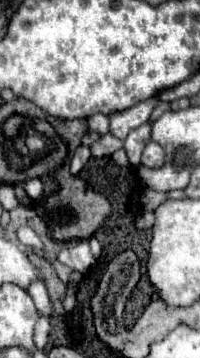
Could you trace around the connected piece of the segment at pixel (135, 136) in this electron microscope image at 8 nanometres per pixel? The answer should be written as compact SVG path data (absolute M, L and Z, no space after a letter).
M148 120L146 124L134 128L128 134L128 138L124 140L124 150L126 150L132 166L140 164L140 156L142 156L142 150L146 146L146 142L150 140L150 132L152 132L152 120Z

